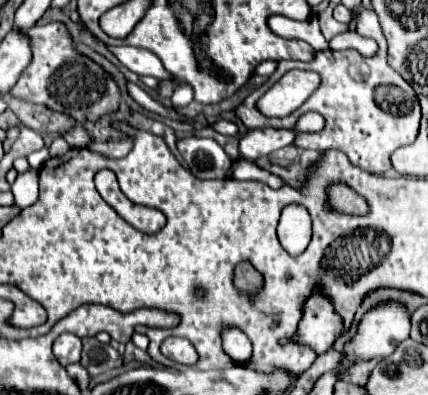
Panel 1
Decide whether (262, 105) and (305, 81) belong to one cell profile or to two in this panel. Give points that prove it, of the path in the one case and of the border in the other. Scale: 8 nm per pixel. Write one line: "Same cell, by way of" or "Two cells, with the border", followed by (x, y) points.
Same cell, by way of (284, 98)

